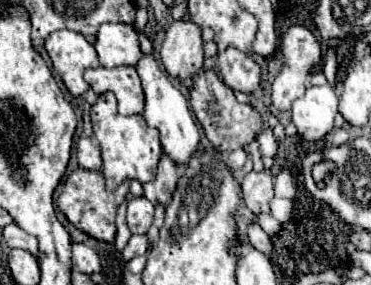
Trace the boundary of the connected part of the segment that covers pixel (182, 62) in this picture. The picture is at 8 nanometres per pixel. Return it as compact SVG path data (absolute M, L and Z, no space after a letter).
M173 21L165 33L159 53L165 71L173 79L193 79L203 71L201 29L191 21Z

